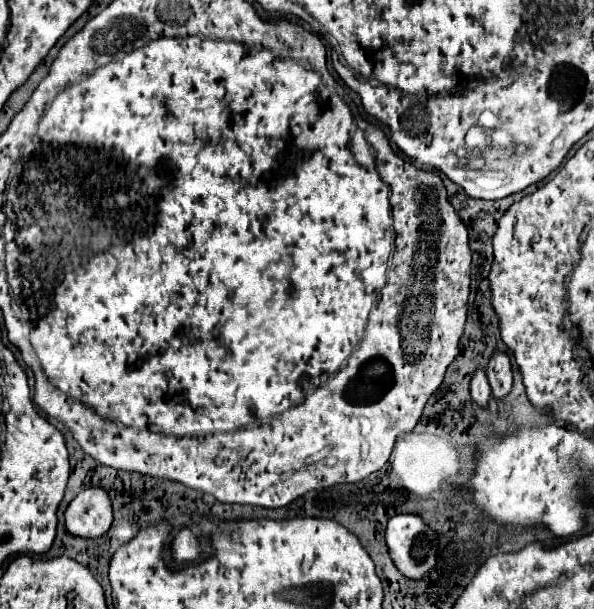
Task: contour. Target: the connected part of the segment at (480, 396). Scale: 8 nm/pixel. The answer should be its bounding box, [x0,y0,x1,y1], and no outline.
[470,368,492,408]

